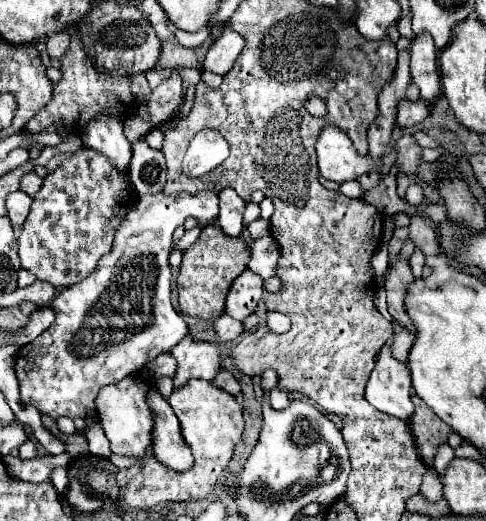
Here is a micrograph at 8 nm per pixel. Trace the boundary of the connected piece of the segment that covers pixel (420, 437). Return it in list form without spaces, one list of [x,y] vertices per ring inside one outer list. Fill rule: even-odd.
[[[411,395],[411,401],[415,405],[415,413],[409,419],[411,433],[417,443],[417,451],[425,465],[433,463],[433,455],[439,443],[447,443],[451,427],[443,423],[417,395]]]

